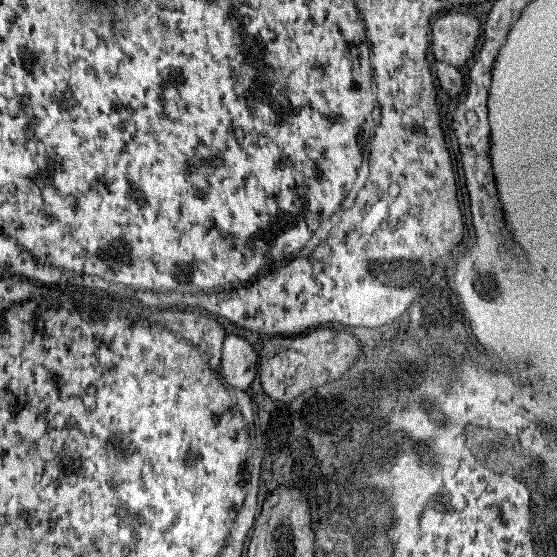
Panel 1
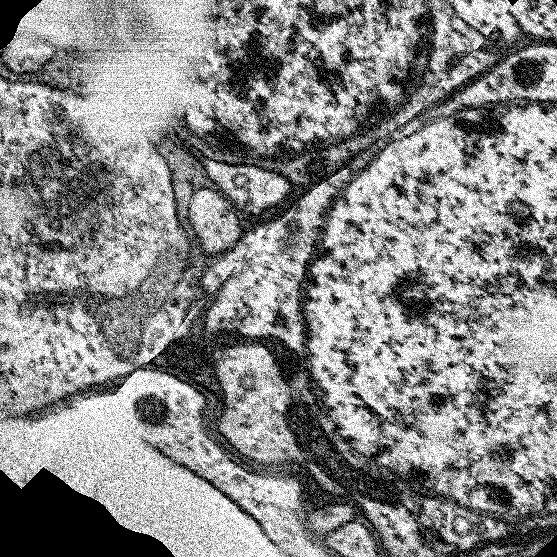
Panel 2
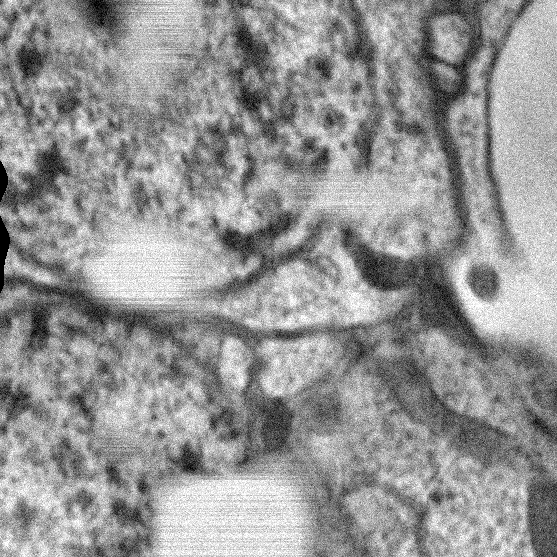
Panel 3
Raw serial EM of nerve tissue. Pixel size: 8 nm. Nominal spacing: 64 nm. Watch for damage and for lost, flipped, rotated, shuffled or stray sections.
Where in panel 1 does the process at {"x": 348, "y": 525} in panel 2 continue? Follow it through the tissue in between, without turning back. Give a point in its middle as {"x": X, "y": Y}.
{"x": 455, "y": 36}

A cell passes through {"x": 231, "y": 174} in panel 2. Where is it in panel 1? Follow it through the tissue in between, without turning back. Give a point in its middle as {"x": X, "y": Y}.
{"x": 238, "y": 359}

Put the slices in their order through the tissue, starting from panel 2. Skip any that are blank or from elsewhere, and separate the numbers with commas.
2, 3, 1

